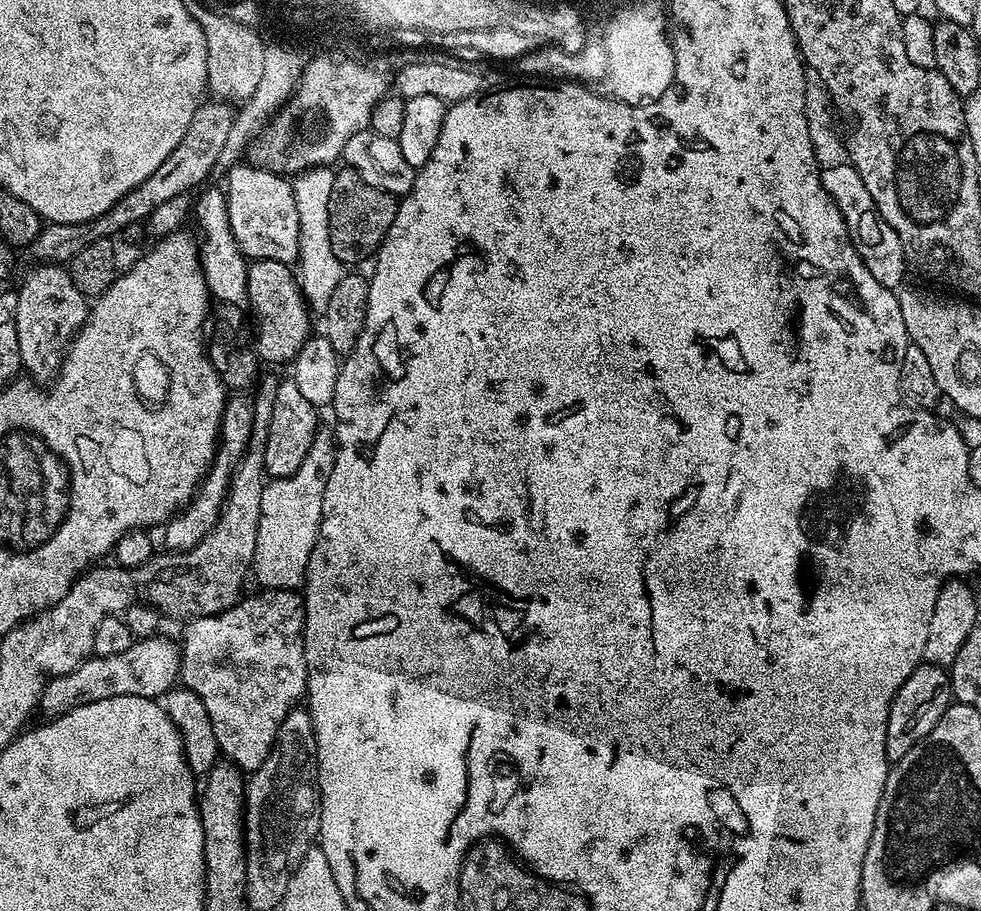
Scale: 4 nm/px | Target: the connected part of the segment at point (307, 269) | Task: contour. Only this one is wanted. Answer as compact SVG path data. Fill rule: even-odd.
M328 171L328 180L316 180L316 196L308 192L304 200L312 200L312 204L296 204L299 212L300 226L300 254L298 265L302 276L299 275L298 283L301 293L309 309L318 316L322 316L330 300L330 293L345 275L345 267L333 252L329 238L329 200L335 173Z

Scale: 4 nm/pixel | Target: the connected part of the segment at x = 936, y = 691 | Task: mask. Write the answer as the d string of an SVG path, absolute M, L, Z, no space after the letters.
M921 662L912 671L910 678L902 682L898 694L894 694L892 705L888 708L886 754L889 761L902 759L913 746L925 740L953 700L949 673L941 665Z

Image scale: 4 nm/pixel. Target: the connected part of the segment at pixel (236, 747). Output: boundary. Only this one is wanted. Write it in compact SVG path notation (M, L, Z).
M250 594L250 602L245 602L241 599L232 608L228 608L224 612L217 612L214 616L198 616L187 621L188 624L184 628L184 640L180 644L180 680L182 681L183 687L189 688L194 694L198 694L198 698L202 698L202 706L206 706L206 714L210 714L210 722L212 723L212 729L216 735L216 747L221 753L224 752L229 761L236 765L244 774L251 774L259 770L263 763L266 762L269 754L272 752L272 746L276 741L276 735L278 734L279 727L282 726L282 722L290 712L301 703L302 697L305 695L306 689L308 687L308 663L306 662L306 654L303 653L298 656L298 664L294 668L290 666L284 666L280 664L278 660L274 660L276 656L276 650L272 648L276 640L282 640L282 638L276 638L274 632L270 630L264 630L258 622L258 618L254 618L254 610L250 604L274 604L272 602L256 602L256 595Z

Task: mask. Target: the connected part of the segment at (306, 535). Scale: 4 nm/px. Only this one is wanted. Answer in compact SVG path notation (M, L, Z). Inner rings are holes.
M317 431L310 446L310 454L294 470L294 474L272 478L264 485L256 549L252 559L251 571L256 572L259 587L264 590L274 588L299 589L301 577L307 573L308 559L316 545L316 536L320 532L320 515L326 482L334 470L337 445L331 431Z

